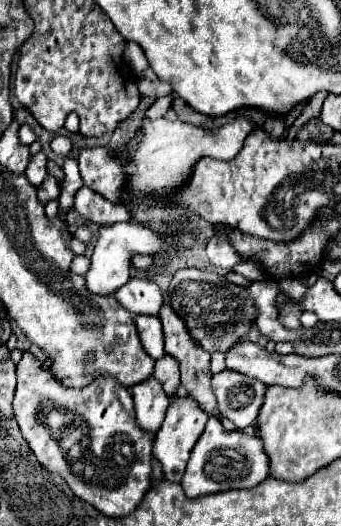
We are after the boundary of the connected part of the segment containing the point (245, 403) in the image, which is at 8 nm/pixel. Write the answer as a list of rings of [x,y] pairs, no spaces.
[[[226,369],[212,377],[212,389],[220,413],[236,427],[244,429],[256,421],[266,393],[266,383]]]

